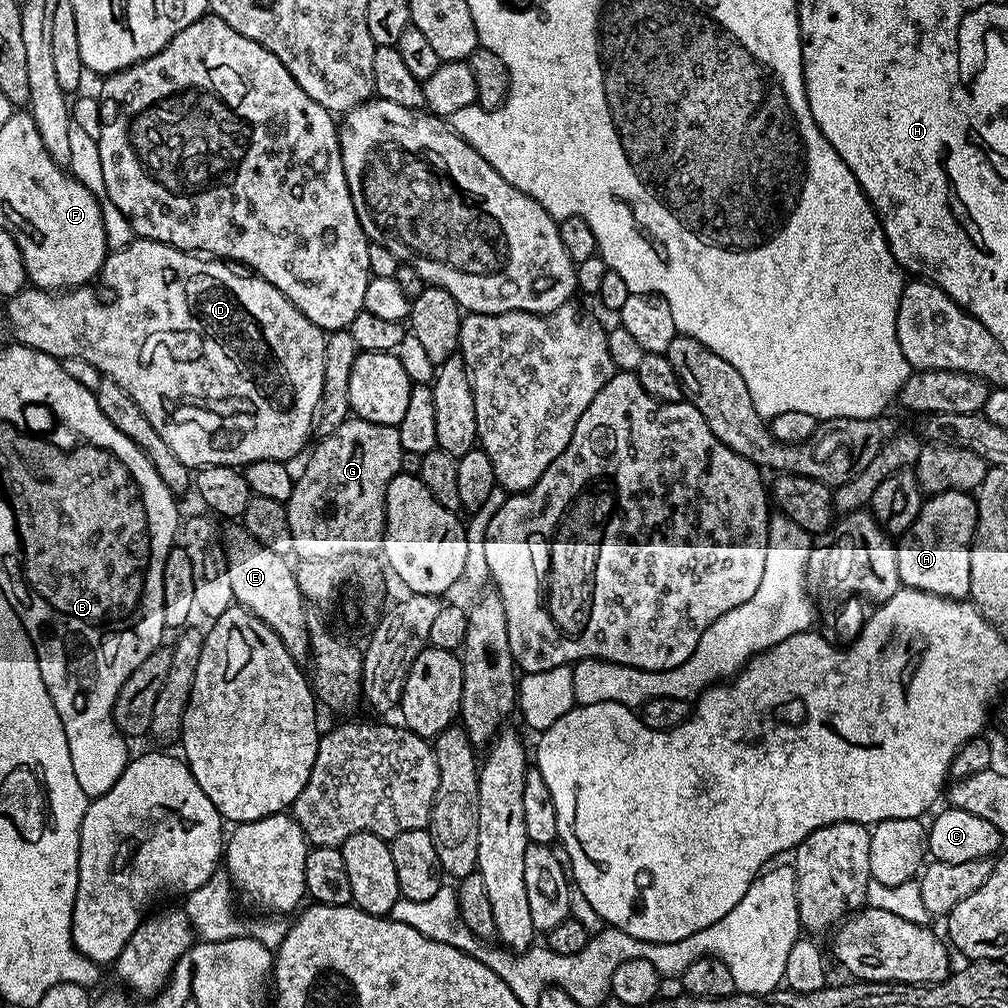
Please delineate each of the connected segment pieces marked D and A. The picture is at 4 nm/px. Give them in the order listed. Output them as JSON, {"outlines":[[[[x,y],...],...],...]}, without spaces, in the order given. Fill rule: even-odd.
{"outlines":[[[[136,238],[124,249],[108,252],[95,282],[83,284],[71,290],[45,291],[43,288],[25,287],[24,291],[7,301],[8,324],[12,327],[13,334],[16,335],[13,337],[26,347],[38,350],[42,354],[50,354],[61,362],[85,360],[90,362],[90,366],[94,366],[100,371],[101,377],[118,382],[118,386],[122,386],[122,390],[126,390],[126,394],[130,394],[130,398],[134,398],[134,402],[138,402],[138,410],[142,410],[142,414],[146,414],[146,418],[150,418],[150,426],[154,426],[154,430],[158,430],[158,434],[162,434],[162,442],[166,442],[166,446],[170,446],[170,450],[174,450],[174,458],[178,458],[178,462],[182,462],[190,470],[196,470],[196,412],[198,412],[198,422],[204,426],[204,430],[210,432],[210,438],[214,440],[214,464],[243,466],[253,464],[256,460],[288,462],[291,461],[291,456],[296,456],[303,450],[304,443],[307,442],[308,435],[312,432],[312,420],[314,424],[314,417],[320,407],[322,378],[326,362],[326,350],[324,349],[326,333],[324,329],[314,326],[310,322],[310,318],[306,318],[306,314],[302,314],[302,310],[298,310],[298,306],[294,306],[294,302],[290,302],[290,298],[286,298],[286,294],[282,294],[282,290],[278,290],[261,276],[255,274],[239,276],[235,270],[237,271],[235,267],[216,258],[201,258],[190,252],[181,252],[179,248],[172,248],[162,242]],[[234,398],[242,398],[242,400],[250,398],[250,408],[254,406],[254,410],[258,410],[258,412],[260,410],[262,410],[262,414],[266,412],[264,418],[258,416],[258,420],[254,420],[254,424],[258,422],[258,436],[256,436],[256,428],[250,432],[250,436],[248,434],[238,436],[238,432],[242,428],[236,430],[236,420],[234,420],[234,414],[236,414],[234,402],[236,400]],[[270,406],[274,406],[274,430],[268,424],[268,422],[272,422],[270,414],[268,414]],[[246,440],[250,442],[252,454],[246,454]]],[[[953,490],[950,492],[937,492],[931,498],[925,499],[920,509],[920,513],[918,514],[918,518],[914,523],[912,523],[910,530],[904,533],[896,549],[898,574],[900,575],[901,585],[905,588],[917,588],[920,592],[932,592],[935,596],[943,596],[945,600],[967,601],[969,599],[968,591],[970,590],[970,546],[976,535],[976,518],[976,501],[967,491]]]]}

